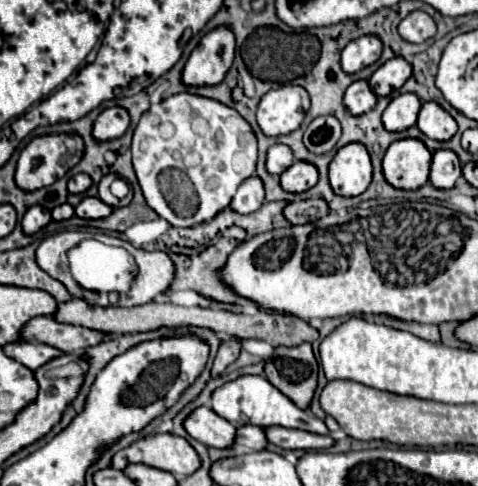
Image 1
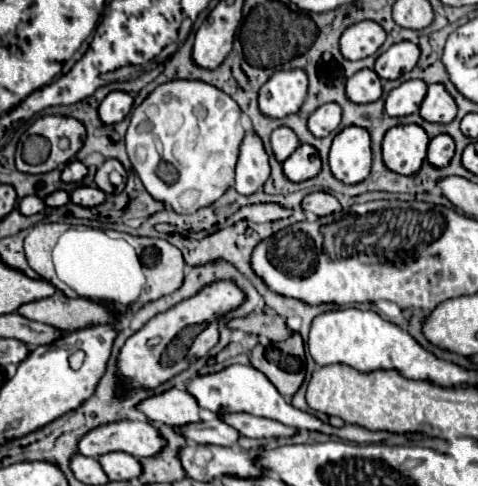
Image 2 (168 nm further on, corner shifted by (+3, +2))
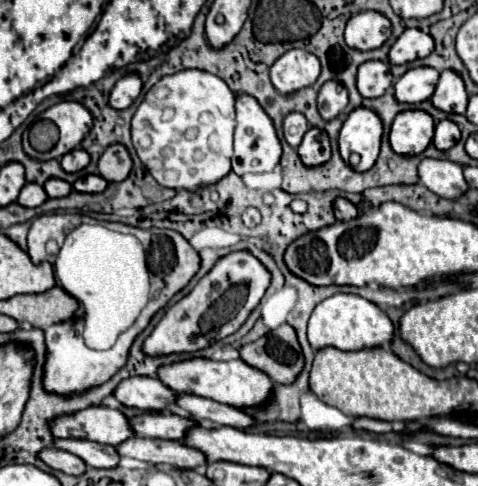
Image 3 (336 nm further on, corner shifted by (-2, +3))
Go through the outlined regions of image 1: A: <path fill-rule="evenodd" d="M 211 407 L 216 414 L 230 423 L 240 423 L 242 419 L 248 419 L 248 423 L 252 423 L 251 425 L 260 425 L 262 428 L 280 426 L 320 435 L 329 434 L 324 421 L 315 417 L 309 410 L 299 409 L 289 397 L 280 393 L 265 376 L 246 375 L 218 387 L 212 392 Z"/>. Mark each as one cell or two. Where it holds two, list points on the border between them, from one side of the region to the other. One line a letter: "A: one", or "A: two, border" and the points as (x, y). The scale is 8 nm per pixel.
A: one

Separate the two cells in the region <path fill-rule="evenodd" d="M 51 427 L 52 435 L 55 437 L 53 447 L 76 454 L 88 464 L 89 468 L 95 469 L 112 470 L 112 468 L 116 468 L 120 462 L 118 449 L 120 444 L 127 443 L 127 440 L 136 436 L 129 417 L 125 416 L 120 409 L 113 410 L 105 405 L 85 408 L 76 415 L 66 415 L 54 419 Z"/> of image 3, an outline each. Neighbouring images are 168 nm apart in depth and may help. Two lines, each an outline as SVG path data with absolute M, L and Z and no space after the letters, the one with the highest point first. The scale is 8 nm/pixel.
M105 405L54 419L51 427L55 439L90 440L117 448L136 436L129 417Z
M55 439L53 447L76 454L89 468L112 470L120 462L119 449L90 440Z

